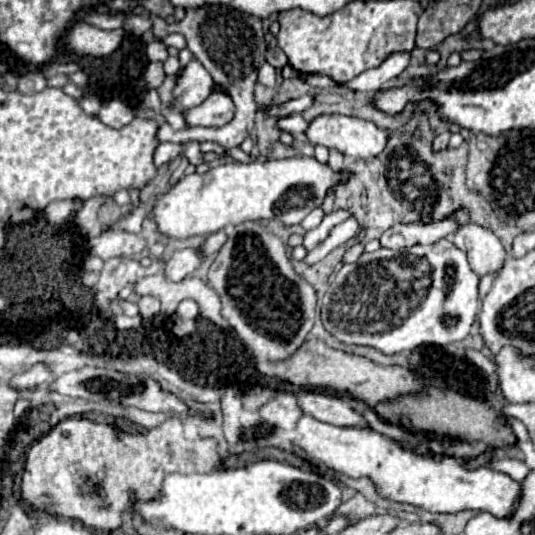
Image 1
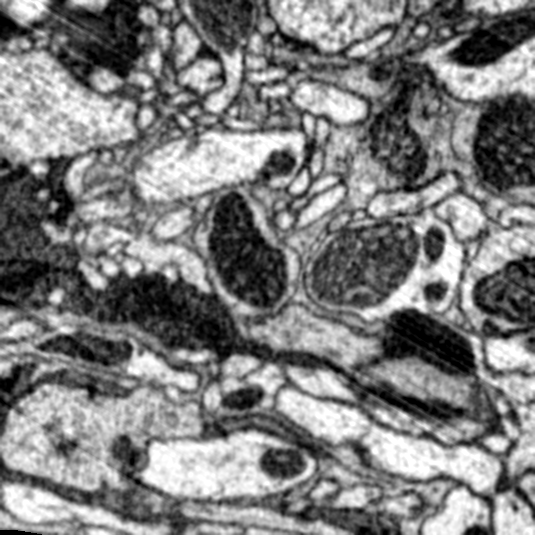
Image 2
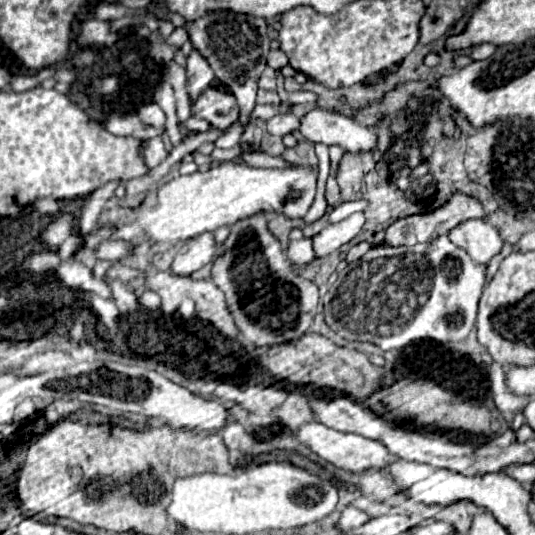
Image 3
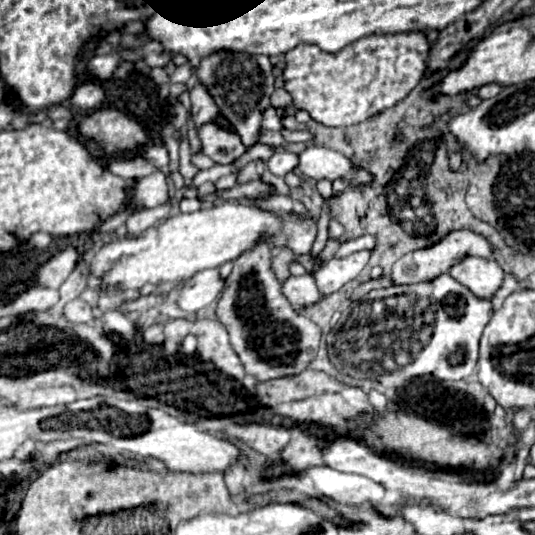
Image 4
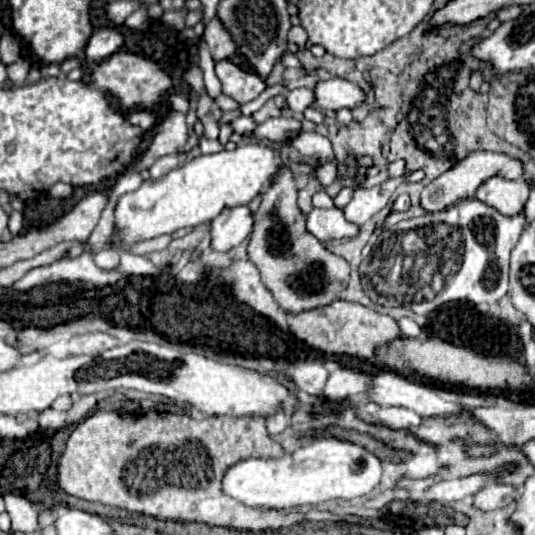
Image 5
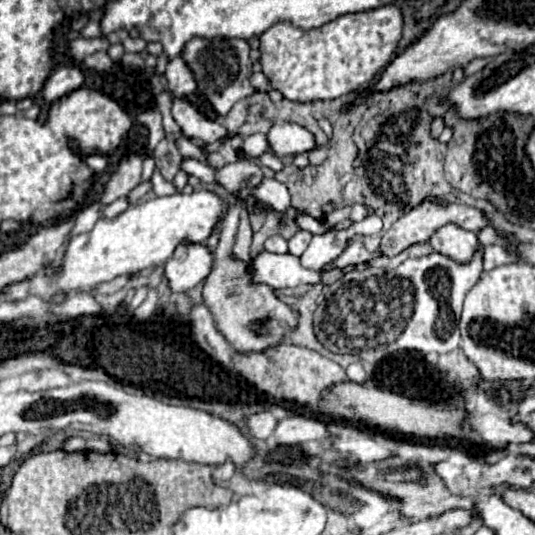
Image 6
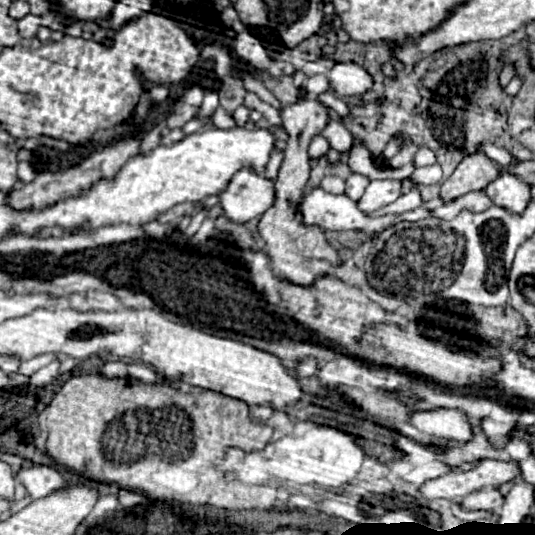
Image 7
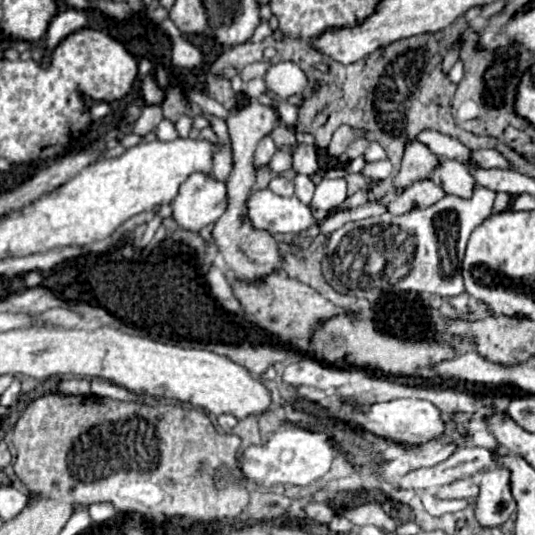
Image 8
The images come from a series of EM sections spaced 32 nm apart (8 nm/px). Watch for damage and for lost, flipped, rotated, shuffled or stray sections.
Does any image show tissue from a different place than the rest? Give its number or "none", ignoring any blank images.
none

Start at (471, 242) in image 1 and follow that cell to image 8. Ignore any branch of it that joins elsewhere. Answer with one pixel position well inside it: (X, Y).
(453, 176)

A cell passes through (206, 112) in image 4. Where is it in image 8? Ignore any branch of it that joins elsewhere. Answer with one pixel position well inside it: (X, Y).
(188, 14)

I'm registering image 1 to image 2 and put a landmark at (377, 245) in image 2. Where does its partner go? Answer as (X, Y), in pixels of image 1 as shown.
(394, 275)

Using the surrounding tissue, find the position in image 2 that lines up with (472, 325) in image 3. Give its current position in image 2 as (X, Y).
(454, 297)

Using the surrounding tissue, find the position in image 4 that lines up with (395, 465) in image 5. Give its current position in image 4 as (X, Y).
(352, 534)

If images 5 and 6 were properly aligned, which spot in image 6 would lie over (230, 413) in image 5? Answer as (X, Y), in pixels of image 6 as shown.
(177, 456)

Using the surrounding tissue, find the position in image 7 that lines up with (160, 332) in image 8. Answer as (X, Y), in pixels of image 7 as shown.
(202, 320)

